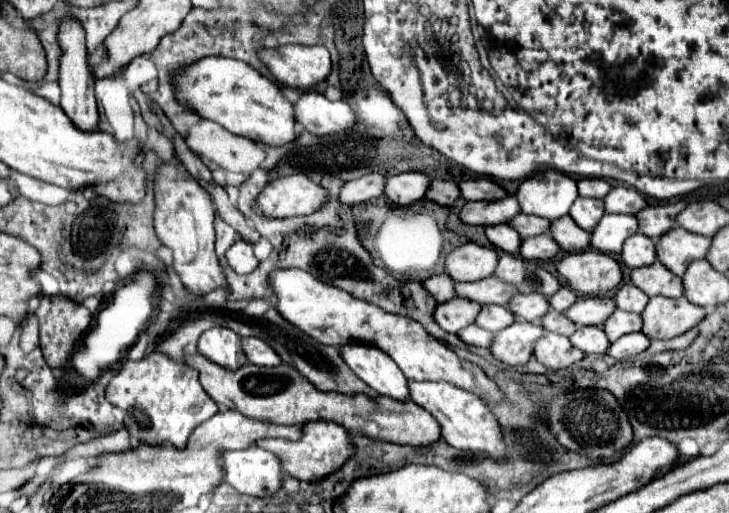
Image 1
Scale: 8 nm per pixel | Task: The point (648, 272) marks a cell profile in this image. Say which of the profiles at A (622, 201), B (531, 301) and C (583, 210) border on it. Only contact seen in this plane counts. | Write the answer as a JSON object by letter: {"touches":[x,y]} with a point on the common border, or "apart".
{"A":"apart","B":"apart","C":"apart"}

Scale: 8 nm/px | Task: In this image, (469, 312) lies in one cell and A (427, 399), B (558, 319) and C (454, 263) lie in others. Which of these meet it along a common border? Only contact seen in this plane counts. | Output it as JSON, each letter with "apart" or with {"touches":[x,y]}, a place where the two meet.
{"A":"apart","B":"apart","C":"apart"}

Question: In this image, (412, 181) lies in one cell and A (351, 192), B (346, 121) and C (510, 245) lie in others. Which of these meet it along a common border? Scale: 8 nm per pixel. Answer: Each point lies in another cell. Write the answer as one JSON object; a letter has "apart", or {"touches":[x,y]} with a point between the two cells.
{"A":{"touches":[384,185]},"B":"apart","C":"apart"}

